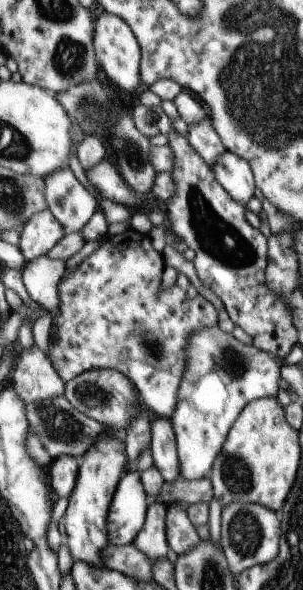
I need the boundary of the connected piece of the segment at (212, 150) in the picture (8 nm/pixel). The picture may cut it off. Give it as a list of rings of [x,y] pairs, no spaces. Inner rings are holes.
[[[202,119],[202,121],[194,123],[194,125],[188,125],[188,135],[186,139],[190,147],[192,147],[192,151],[194,151],[194,153],[202,159],[202,163],[206,163],[206,166],[210,169],[212,169],[214,163],[216,163],[216,159],[220,157],[220,153],[224,153],[225,151],[209,119]]]

